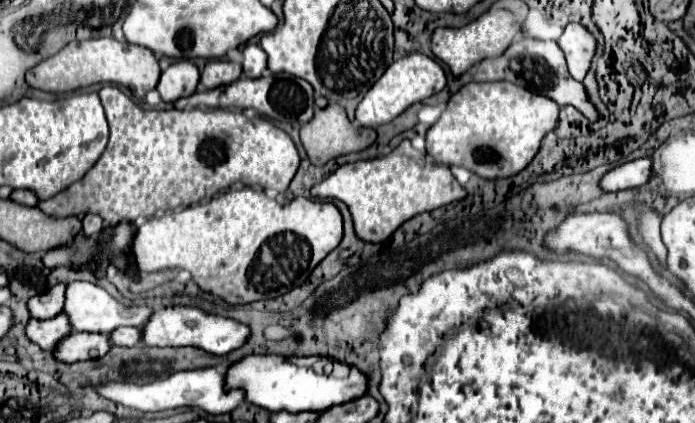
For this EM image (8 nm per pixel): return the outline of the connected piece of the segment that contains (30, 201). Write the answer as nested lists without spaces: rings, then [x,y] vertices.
[[[16,189],[12,195],[10,195],[12,201],[16,203],[22,203],[22,205],[28,205],[28,207],[36,207],[38,205],[38,197],[36,193],[28,191],[28,189]]]

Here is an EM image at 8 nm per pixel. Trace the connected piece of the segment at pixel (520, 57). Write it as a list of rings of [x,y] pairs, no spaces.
[[[522,39],[514,41],[500,57],[494,59],[484,59],[480,63],[478,73],[474,75],[476,81],[512,81],[516,85],[526,87],[532,93],[546,95],[558,105],[572,105],[578,111],[582,111],[588,119],[596,121],[596,109],[590,105],[586,89],[582,83],[574,81],[566,69],[566,59],[564,53],[560,51],[556,41],[536,41],[536,39]]]

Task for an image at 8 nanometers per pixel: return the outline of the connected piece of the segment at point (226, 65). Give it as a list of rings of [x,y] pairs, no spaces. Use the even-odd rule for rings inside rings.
[[[214,59],[208,61],[202,69],[202,85],[206,89],[214,89],[220,85],[228,85],[232,81],[236,81],[242,75],[242,65],[234,63],[234,61],[224,61],[224,59]]]

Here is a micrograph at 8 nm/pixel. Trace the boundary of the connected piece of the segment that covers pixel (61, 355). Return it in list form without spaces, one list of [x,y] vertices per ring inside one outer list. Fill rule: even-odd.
[[[72,333],[54,351],[54,357],[64,363],[100,359],[112,347],[110,337],[102,333]]]

